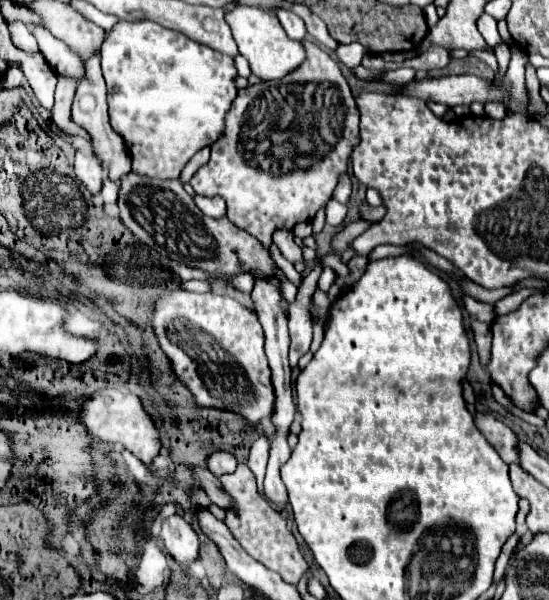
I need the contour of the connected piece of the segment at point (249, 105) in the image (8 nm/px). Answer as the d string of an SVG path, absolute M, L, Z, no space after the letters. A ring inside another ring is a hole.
M302 40L302 46L306 50L306 60L286 78L258 84L256 94L254 94L254 86L238 90L238 96L226 116L224 136L216 144L212 144L210 162L202 166L190 180L196 194L222 196L228 204L228 218L232 218L236 226L258 238L264 246L272 244L274 230L278 228L292 230L298 222L310 222L314 218L318 208L330 200L338 182L338 174L346 170L350 152L360 142L358 106L338 64L312 42ZM290 84L314 84L316 100L312 102L306 116L298 114L284 126L278 126L276 112L272 114L272 120L266 120L266 112L268 112L266 106L274 102L274 92L278 92L280 86L290 86Z

